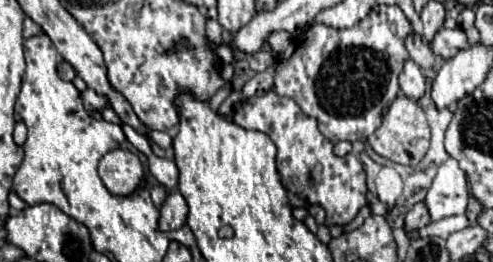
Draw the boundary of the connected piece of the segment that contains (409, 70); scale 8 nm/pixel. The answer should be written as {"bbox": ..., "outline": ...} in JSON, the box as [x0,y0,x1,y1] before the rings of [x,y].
{"bbox":[399,61,425,99],"outline":[[[407,61],[405,69],[399,75],[399,87],[403,95],[411,99],[421,99],[425,95],[425,75],[421,73],[421,67],[413,61]]]}

